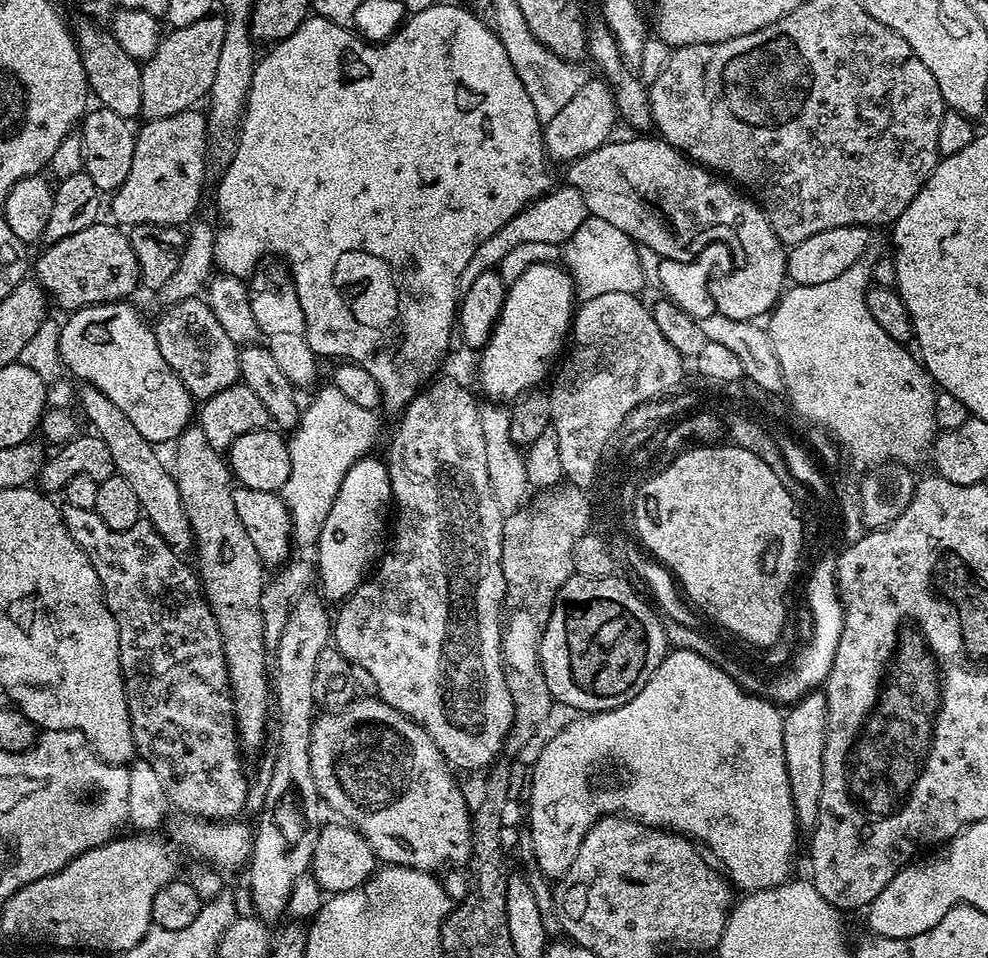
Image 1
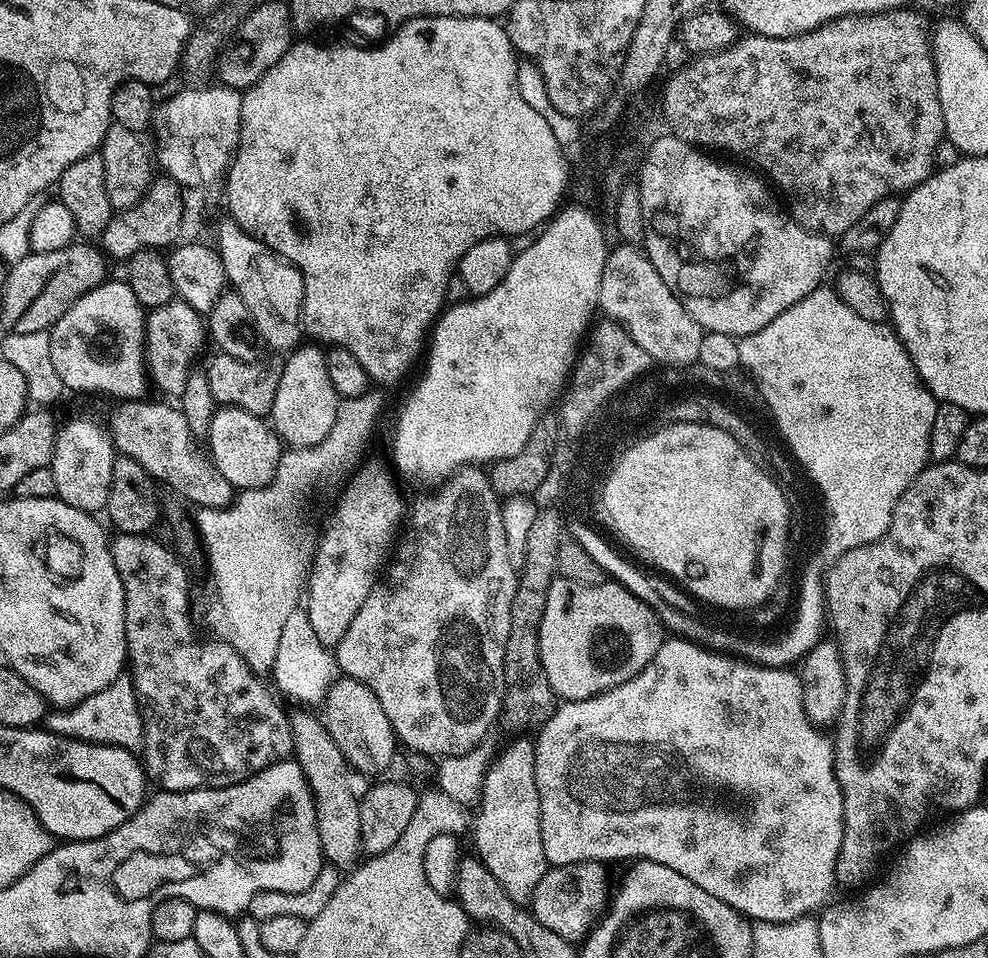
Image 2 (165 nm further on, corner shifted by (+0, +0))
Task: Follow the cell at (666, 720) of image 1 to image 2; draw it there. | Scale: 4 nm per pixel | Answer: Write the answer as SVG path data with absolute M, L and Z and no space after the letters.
M668 638L661 643L659 650L650 658L648 665L630 682L626 682L617 688L611 688L608 692L603 692L597 696L591 696L585 700L570 700L561 703L556 712L539 729L535 737L536 746L536 781L538 782L538 798L542 806L542 846L546 850L546 858L549 865L559 866L561 864L577 864L587 860L598 860L609 862L608 860L649 860L658 862L662 866L670 866L670 870L678 870L682 878L690 878L694 886L699 886L701 890L706 890L706 894L714 894L718 902L726 902L726 906L733 908L735 912L752 922L778 922L779 924L791 924L793 920L802 920L819 913L821 909L829 903L832 888L837 887L836 863L838 854L842 846L842 834L844 833L844 803L842 802L842 786L836 777L836 749L831 735L828 736L823 727L812 723L808 717L806 706L802 702L802 682L799 675L791 667L768 668L766 665L754 664L747 659L743 659L736 654L725 654L722 651L709 650L699 644L692 643L691 640L683 638Z

